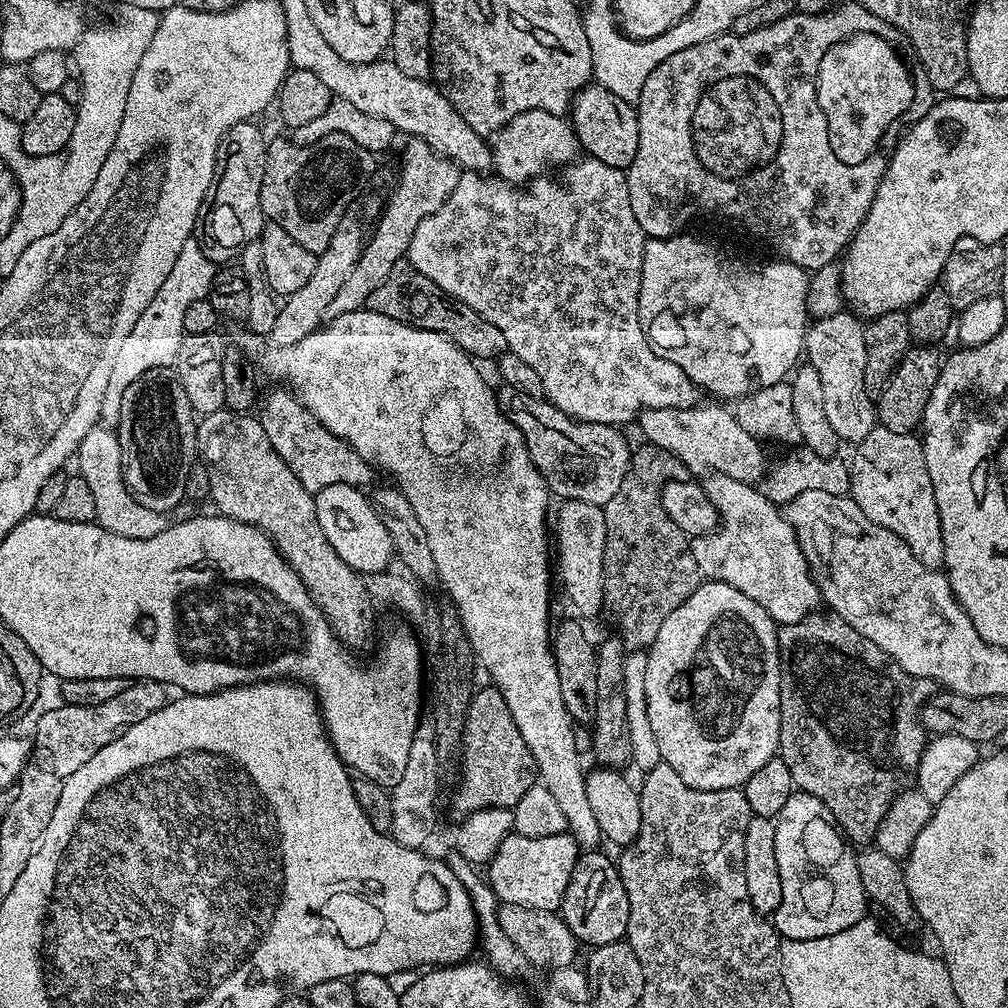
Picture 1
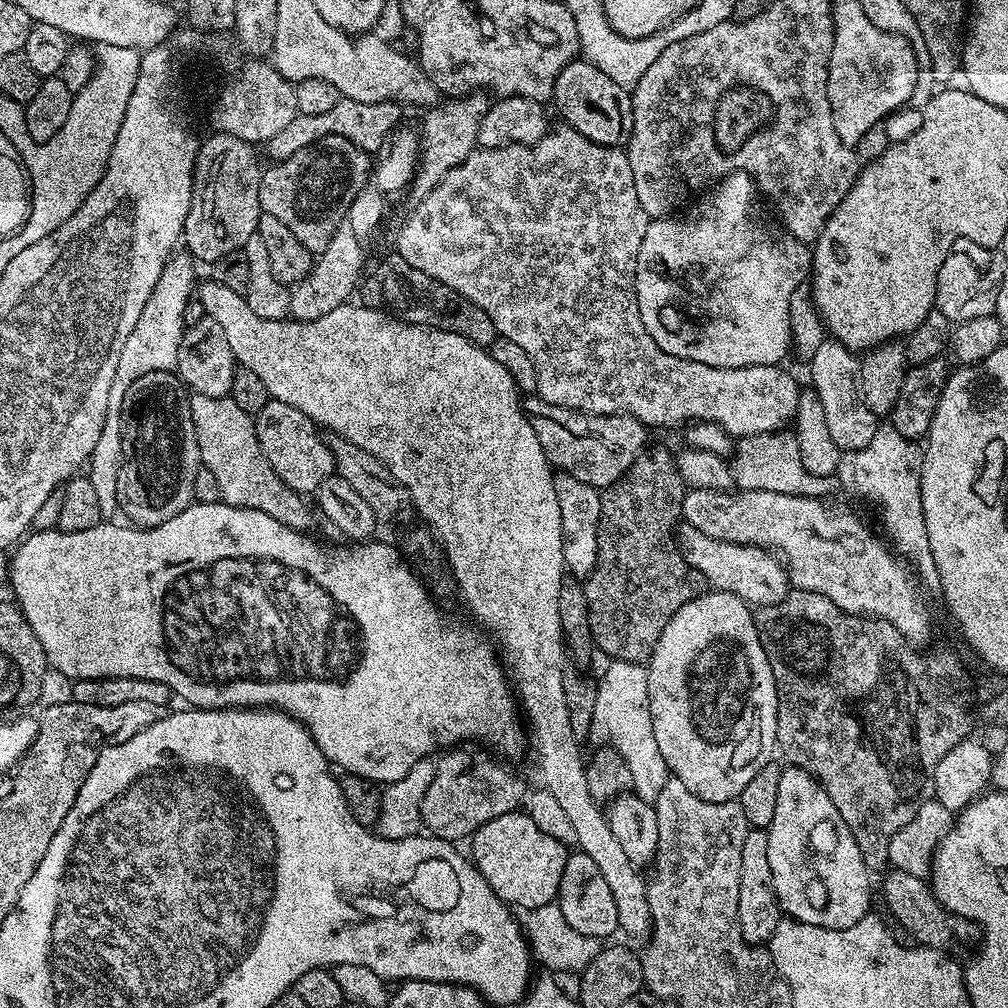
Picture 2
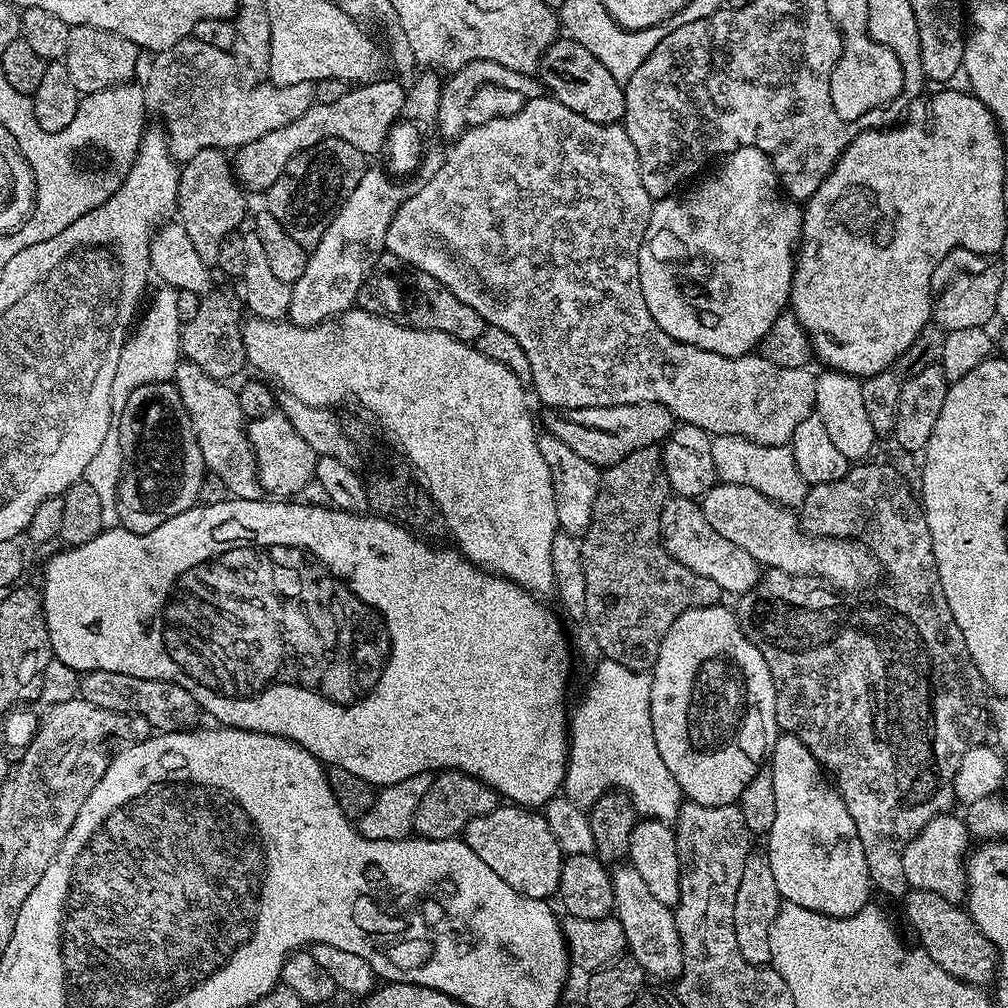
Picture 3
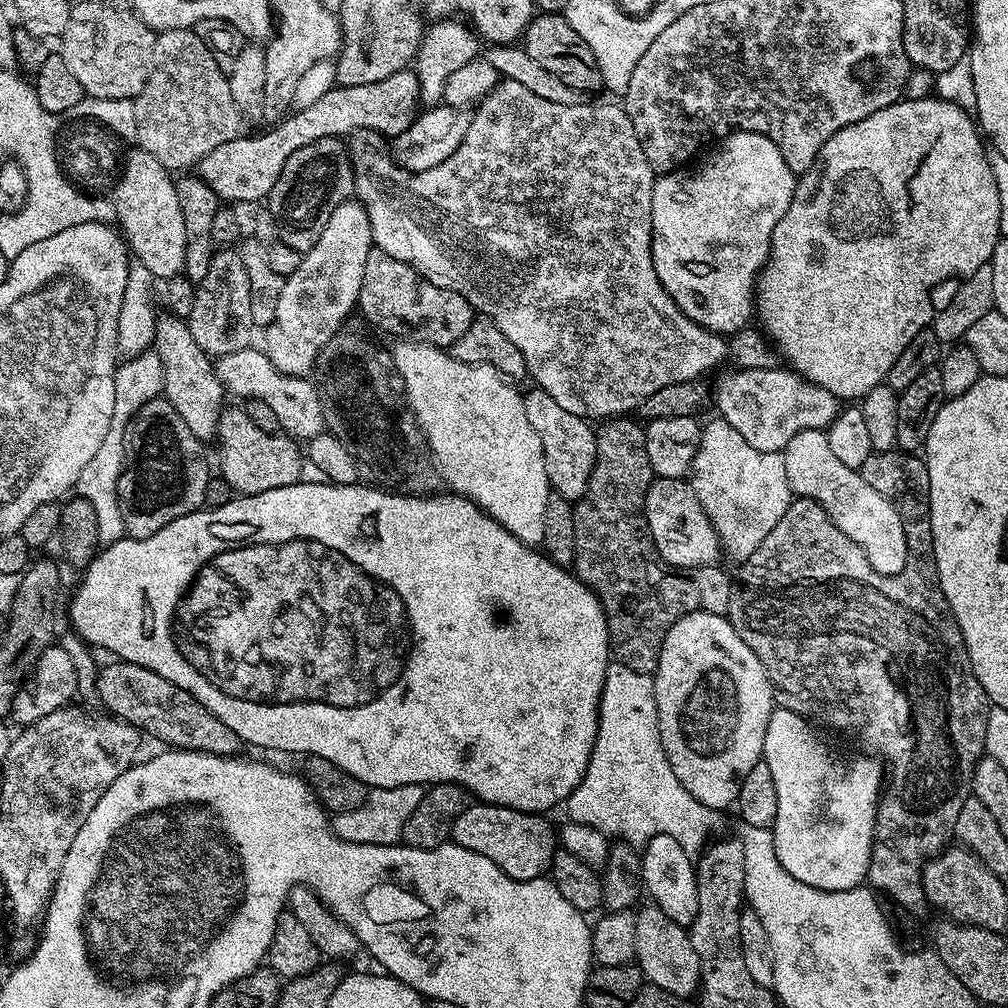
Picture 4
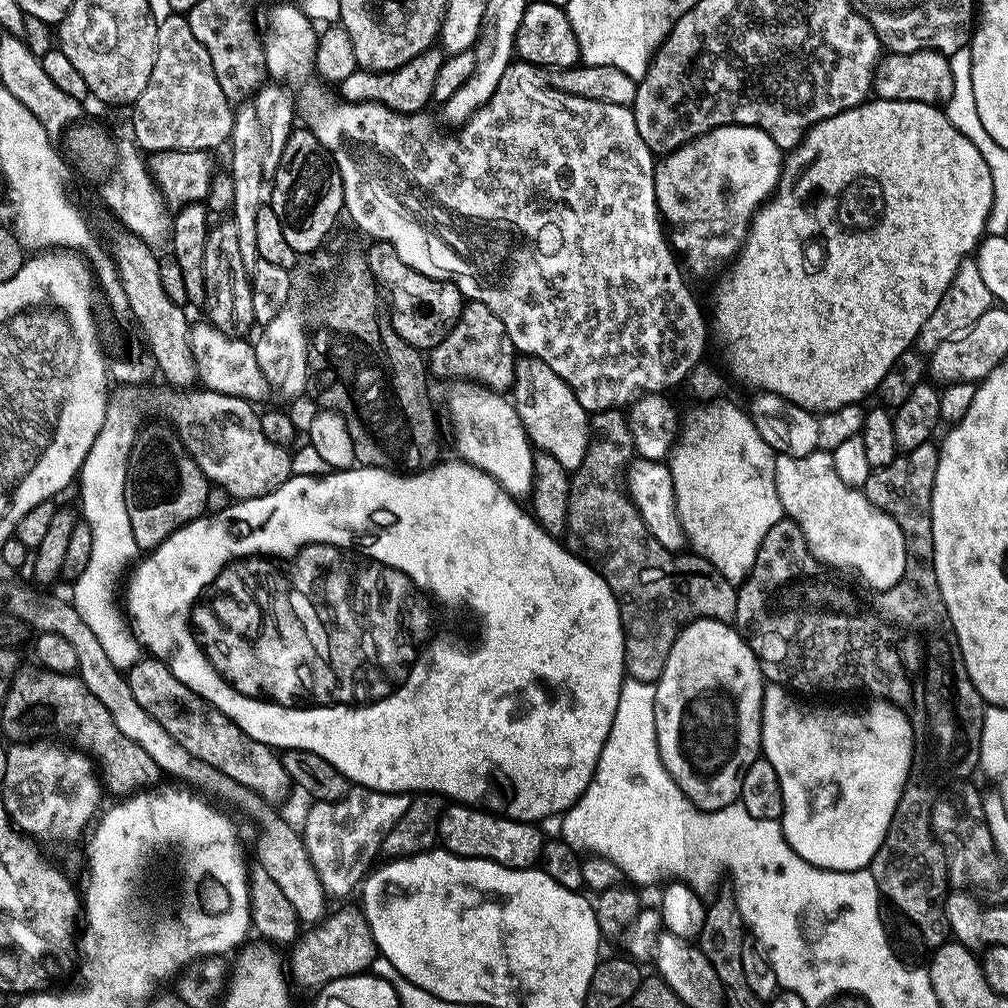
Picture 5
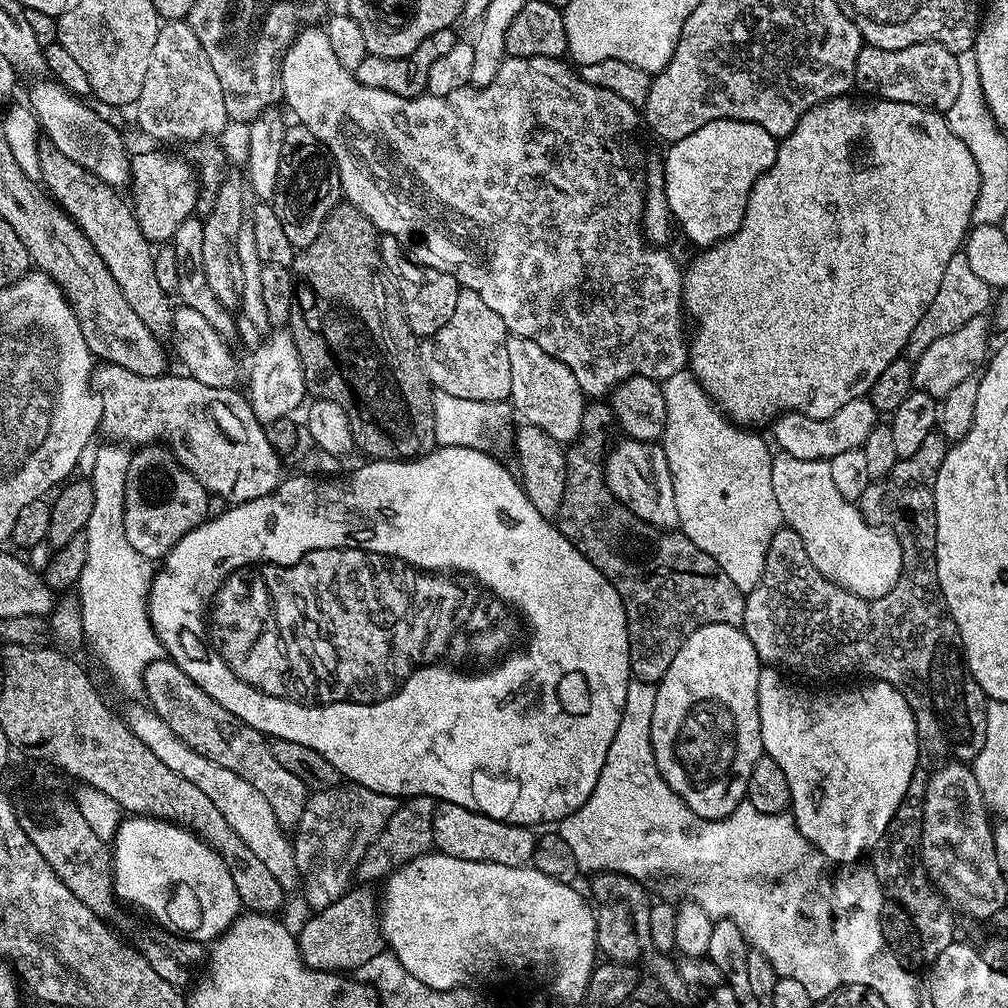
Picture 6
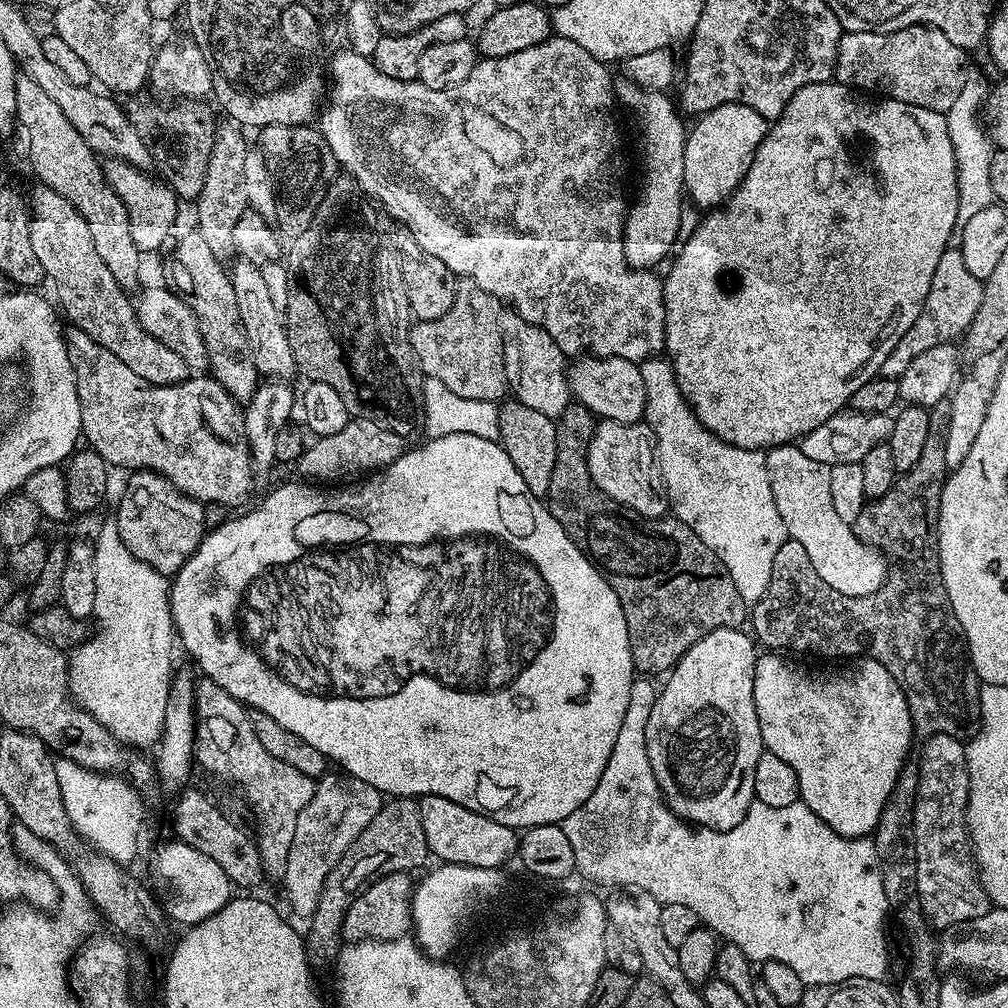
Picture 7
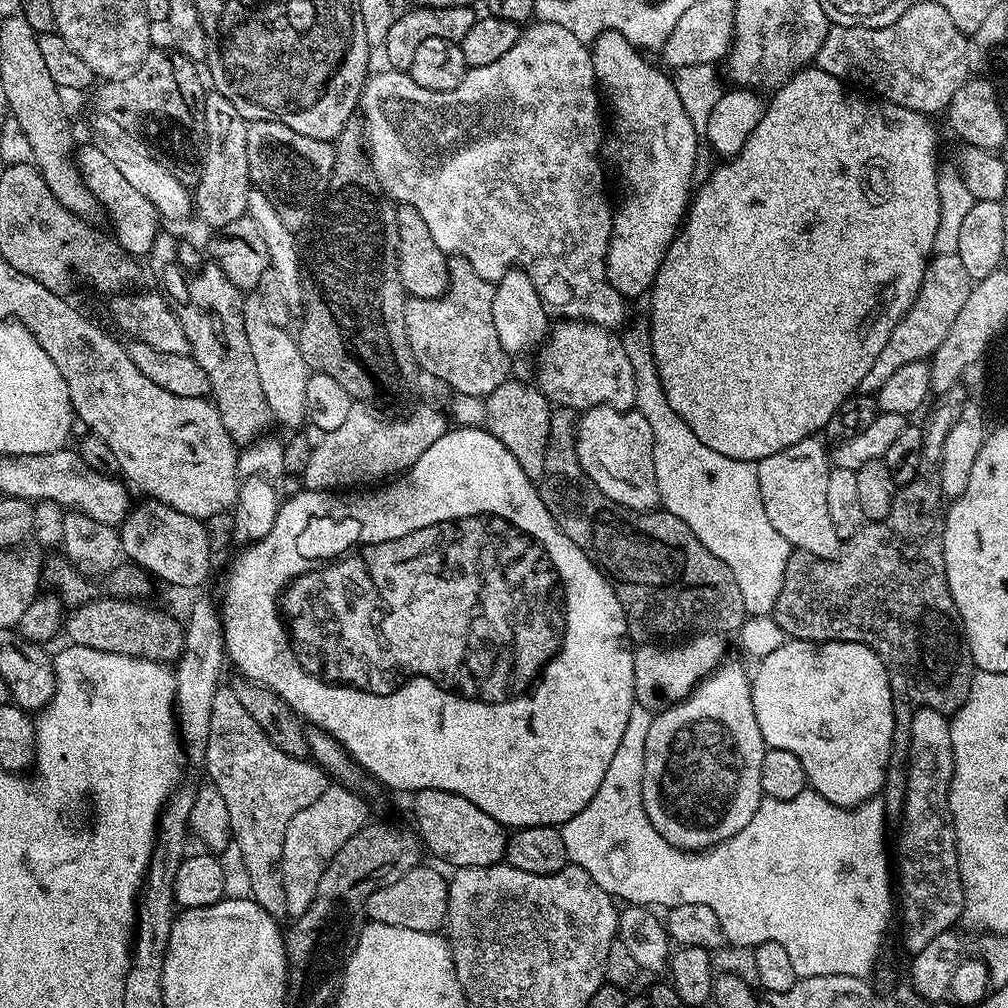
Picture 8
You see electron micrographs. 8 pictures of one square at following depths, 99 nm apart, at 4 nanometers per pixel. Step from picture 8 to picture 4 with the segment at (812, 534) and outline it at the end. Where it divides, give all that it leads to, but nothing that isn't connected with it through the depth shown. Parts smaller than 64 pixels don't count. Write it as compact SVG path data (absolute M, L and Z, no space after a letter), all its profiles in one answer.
M825 429L802 430L798 434L794 434L794 438L788 440L783 454L786 462L786 478L790 482L793 493L797 497L812 500L818 506L822 506L822 510L826 510L826 514L832 519L834 526L850 542L854 542L867 554L870 558L870 566L874 571L886 577L898 574L904 569L906 566L906 534L904 533L903 516L898 514L898 510L891 502L882 498L882 494L878 494L878 490L874 490L874 486L870 486L870 482L866 482L866 478L860 476L857 469L846 466L836 457Z

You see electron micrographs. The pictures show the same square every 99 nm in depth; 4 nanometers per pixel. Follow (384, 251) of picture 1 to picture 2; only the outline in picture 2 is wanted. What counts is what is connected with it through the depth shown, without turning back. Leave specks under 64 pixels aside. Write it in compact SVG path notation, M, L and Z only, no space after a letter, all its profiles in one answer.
M452 98L423 113L424 128L422 127L420 137L420 166L416 169L416 176L410 185L413 201L426 198L426 194L430 194L430 190L434 190L434 186L438 186L438 182L442 182L442 178L446 178L446 174L454 170L454 166L461 164L469 154L476 151L480 121L478 112L475 112L467 104L468 102L464 98Z

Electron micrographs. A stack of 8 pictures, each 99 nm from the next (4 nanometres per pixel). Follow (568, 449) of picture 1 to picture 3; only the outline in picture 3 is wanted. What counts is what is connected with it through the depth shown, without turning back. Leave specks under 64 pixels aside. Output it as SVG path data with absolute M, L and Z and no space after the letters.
M646 402L609 408L570 408L552 414L548 424L552 427L549 428L551 435L566 442L566 446L578 450L582 458L597 466L607 466L622 462L622 458L626 458L626 454L634 454L634 450L651 448L667 440L678 421L666 406L658 402Z

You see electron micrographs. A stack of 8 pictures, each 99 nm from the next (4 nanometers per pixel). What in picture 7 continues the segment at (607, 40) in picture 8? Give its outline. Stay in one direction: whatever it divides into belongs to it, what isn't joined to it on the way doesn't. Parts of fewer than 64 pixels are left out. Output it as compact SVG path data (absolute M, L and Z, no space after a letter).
M631 82L623 83L617 83L614 91L619 103L623 107L625 104L640 123L641 176L640 193L633 204L631 201L624 217L624 260L632 268L652 270L657 267L655 264L663 265L677 247L675 234L678 233L678 222L686 201L684 163L688 134L685 117L678 111L671 95L648 92Z

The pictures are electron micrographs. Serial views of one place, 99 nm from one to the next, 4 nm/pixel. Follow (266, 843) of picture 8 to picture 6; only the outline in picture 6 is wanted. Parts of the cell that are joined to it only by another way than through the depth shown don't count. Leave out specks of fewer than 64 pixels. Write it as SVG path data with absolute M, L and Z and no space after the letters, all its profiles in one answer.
M161 658L146 666L142 696L148 699L147 707L156 712L158 718L162 718L162 722L166 722L166 726L170 726L170 730L174 730L174 734L186 742L186 746L218 762L218 766L234 770L234 774L246 778L246 782L250 782L250 786L254 786L254 790L261 792L266 802L270 802L274 818L278 818L281 826L285 830L295 829L296 823L302 818L302 810L306 810L310 790L274 759L272 745L263 732L254 730L230 714L230 710L214 702L214 698L210 698L202 686L189 678L175 660Z

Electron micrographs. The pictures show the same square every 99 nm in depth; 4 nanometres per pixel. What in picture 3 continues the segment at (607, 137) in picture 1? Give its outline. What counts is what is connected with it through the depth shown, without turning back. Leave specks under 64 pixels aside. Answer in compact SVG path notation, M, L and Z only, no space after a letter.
M557 38L544 51L542 68L543 71L548 71L545 76L542 76L543 87L551 93L554 99L562 102L562 106L574 110L574 114L582 114L582 118L590 118L590 122L599 124L614 124L623 121L624 90L621 81L616 80L614 74L610 74L610 70L606 70L606 66L602 66L602 62L598 62L598 58L594 58L594 54L590 54L590 50L586 50L586 46L582 46L582 42L571 38Z

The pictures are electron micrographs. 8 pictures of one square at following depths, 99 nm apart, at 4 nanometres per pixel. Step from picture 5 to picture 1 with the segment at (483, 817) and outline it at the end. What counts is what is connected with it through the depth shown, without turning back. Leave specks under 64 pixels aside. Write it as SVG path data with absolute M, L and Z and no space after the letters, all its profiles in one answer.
M568 832L546 838L509 834L486 864L486 879L500 904L556 912L564 901L566 886L570 886L570 874L574 874L581 851Z

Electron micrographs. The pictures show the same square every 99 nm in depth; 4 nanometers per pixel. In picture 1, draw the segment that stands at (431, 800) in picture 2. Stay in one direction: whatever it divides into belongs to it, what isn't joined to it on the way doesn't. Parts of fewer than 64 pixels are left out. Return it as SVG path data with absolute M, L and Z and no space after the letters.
M495 686L488 688L477 687L472 694L469 704L468 717L465 719L464 733L461 735L459 755L464 761L459 761L458 773L460 772L460 785L456 788L456 797L452 804L460 811L467 814L488 807L502 807L513 809L517 802L522 799L526 790L533 788L538 782L538 773L534 754L530 754L530 746L526 746L522 734L518 734L518 726L514 726L514 718L510 714L510 706L506 706L506 698Z

